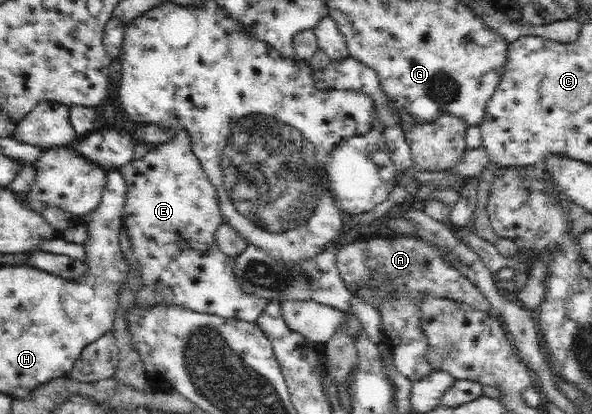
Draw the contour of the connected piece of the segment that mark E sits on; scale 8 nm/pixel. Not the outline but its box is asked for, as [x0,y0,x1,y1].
[117,128,269,323]

